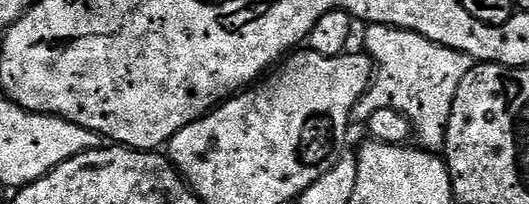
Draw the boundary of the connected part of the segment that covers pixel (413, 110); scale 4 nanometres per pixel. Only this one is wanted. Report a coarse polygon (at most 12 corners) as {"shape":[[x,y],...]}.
{"shape":[[369,25],[372,87],[356,110],[394,108],[415,141],[439,151],[462,52],[393,26]]}

